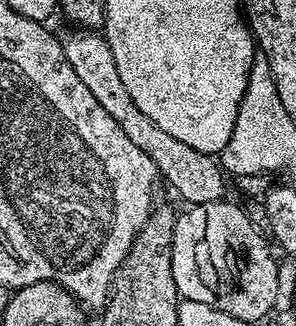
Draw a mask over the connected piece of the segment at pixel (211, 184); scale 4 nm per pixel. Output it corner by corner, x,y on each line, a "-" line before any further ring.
68,30
72,32
63,33
60,36
60,45
66,54
66,62
74,66
74,74
82,78
82,83
98,98
98,103
106,109
106,114
118,122
118,126
126,133
126,138
154,162
157,173
185,200
185,205
205,204
215,200
225,199
224,180
226,173
220,167
215,155
194,150
194,146
186,146
186,142
178,142
178,138
173,138
166,134
130,98
130,93
126,91
126,86
122,82
122,77
118,75
118,66
114,66
114,54
110,54
110,46
103,35
96,30

